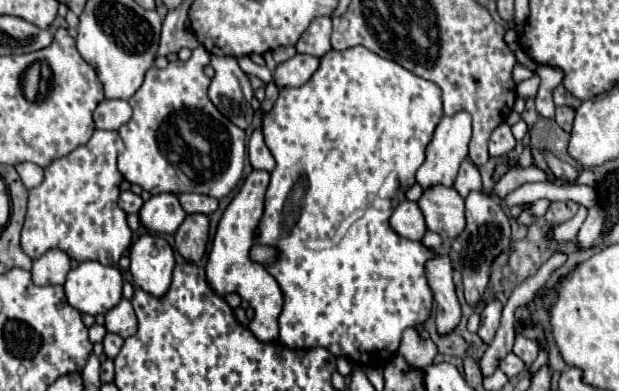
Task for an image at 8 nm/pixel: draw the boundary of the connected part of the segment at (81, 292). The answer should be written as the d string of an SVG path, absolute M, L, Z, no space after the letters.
M81 262L67 274L65 294L81 314L105 314L123 300L123 276L115 266Z

